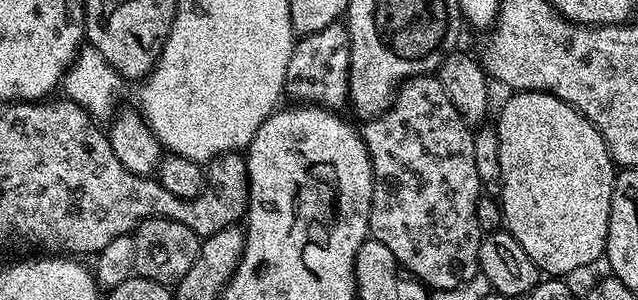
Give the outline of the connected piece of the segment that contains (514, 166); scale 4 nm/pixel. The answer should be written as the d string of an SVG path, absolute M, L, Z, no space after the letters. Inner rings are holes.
M521 90L508 97L512 98L505 100L500 119L494 122L502 164L498 201L504 211L503 225L518 240L518 244L526 248L526 256L534 260L537 270L548 276L568 276L564 274L572 274L605 257L610 200L618 167L612 161L612 153L602 132L598 132L598 128L594 128L582 112L558 100L558 96L537 90Z

